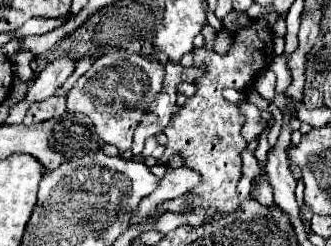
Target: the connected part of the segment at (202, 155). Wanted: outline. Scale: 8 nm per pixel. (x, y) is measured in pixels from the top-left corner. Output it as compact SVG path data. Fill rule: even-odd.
M254 21L246 29L234 31L234 45L226 55L218 55L206 49L194 49L194 65L206 63L208 71L202 79L196 81L198 91L192 97L188 97L186 105L180 109L178 115L172 117L172 121L164 129L164 135L168 137L168 145L166 145L166 153L158 159L158 163L168 165L170 155L182 153L186 159L186 165L200 171L204 183L192 189L192 193L198 197L196 207L210 207L210 215L206 217L206 221L210 221L216 213L232 213L238 209L236 185L242 177L242 151L248 145L240 135L244 117L240 115L234 103L224 99L222 91L226 87L244 89L246 85L250 85L254 75L258 75L264 69L264 73L258 75L256 79L256 91L264 99L272 101L276 95L274 91L276 75L268 67L270 61L272 61L272 35L270 35L270 29L260 25L258 21Z

